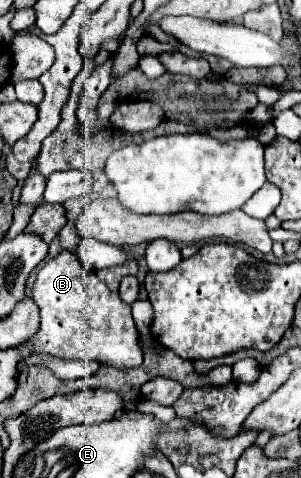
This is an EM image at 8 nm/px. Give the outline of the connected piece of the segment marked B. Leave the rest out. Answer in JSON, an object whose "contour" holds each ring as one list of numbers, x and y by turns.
{"contour":[[59,252,55,258,51,258,51,260,47,260,47,262,43,264,43,268,41,268,41,270,37,272,37,276,35,276,35,284,31,286,31,298,33,298,33,302,39,306,39,312,41,312,41,324,39,324,39,334,31,336,31,340,25,340,23,344,17,346,17,348,27,346,27,344,33,346,33,350,31,350,29,354,25,354,23,358,27,358,27,356,31,356,31,354,47,354,47,356,61,358,61,360,95,360,95,362,103,362,103,364,107,364,107,366,115,366,115,368,121,368,121,370,141,366,141,350,139,350,139,344,137,344,139,334,137,334,135,324,133,324,133,318,131,318,131,306,129,306,127,302,123,302,123,300,119,298,119,294,111,292,111,290,95,276,95,272,89,272,89,270,77,260,77,256,75,256,73,252]]}

